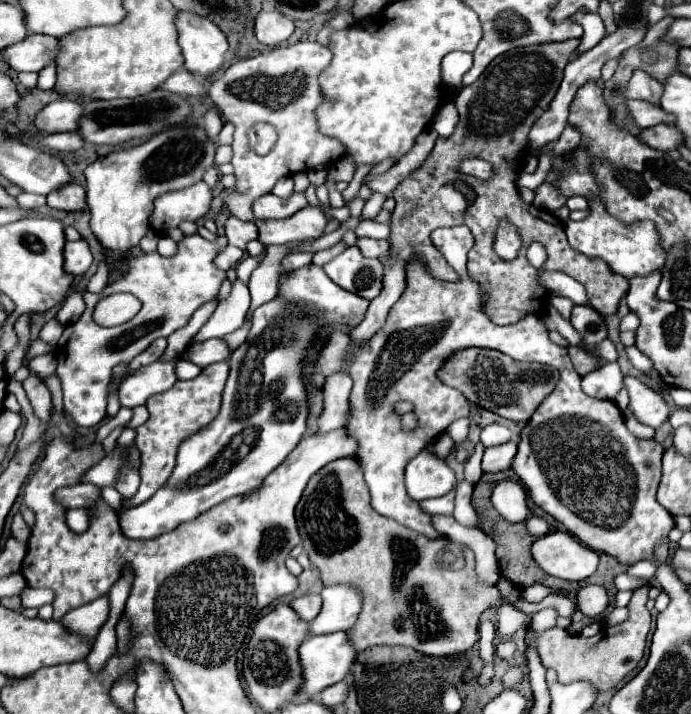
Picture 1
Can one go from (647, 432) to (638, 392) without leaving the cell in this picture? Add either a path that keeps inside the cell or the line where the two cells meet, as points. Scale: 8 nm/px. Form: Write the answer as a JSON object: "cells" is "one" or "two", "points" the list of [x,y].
{"cells":"two","points":[[628,408],[632,412],[632,415],[634,415],[634,417],[640,423],[653,427],[655,430]]}

